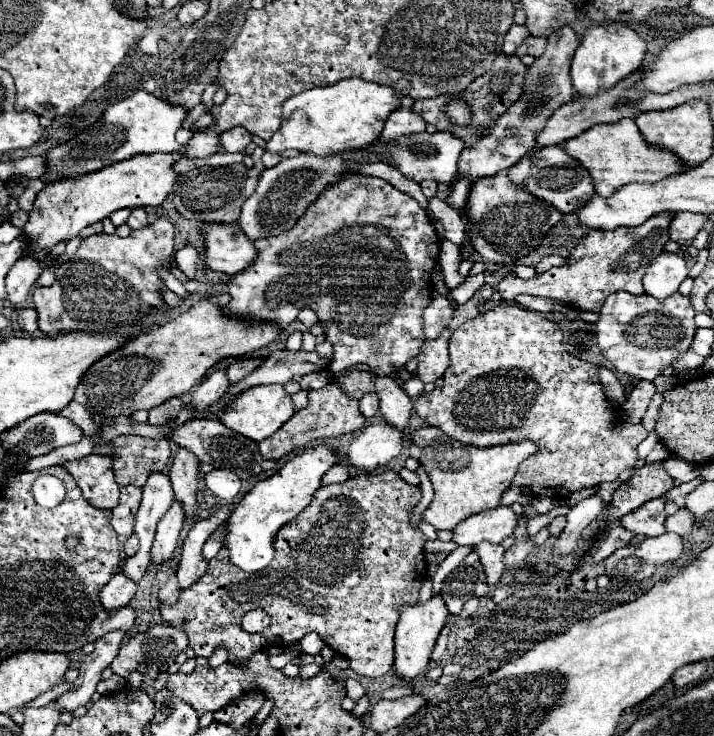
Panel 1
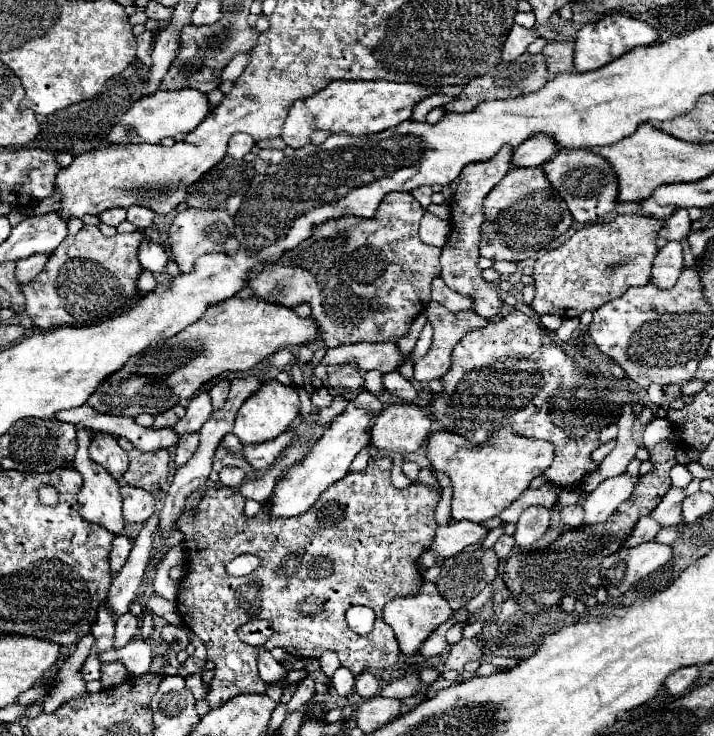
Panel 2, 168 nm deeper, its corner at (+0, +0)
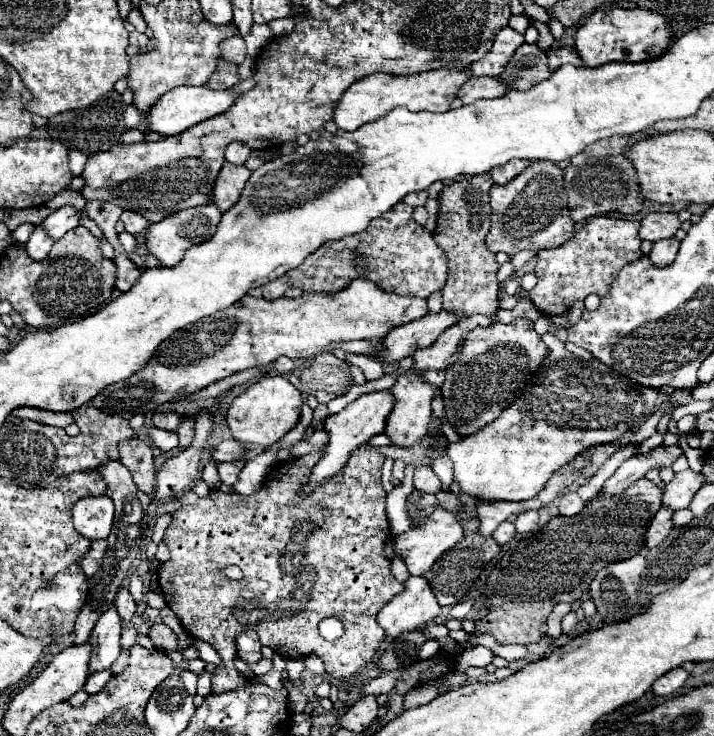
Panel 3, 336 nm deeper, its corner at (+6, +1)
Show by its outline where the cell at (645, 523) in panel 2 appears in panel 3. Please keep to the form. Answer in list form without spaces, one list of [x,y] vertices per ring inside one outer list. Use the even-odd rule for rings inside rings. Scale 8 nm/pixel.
[[[661,508],[655,516],[653,522],[647,530],[647,548],[655,548],[663,542],[663,538],[673,530],[673,510],[671,508]]]

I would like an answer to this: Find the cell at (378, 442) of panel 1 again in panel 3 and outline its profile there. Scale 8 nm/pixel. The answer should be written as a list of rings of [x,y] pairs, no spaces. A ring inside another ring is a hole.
[[[415,368],[403,372],[395,386],[391,388],[393,394],[395,394],[395,408],[387,420],[387,428],[385,428],[385,434],[391,438],[393,444],[397,446],[413,446],[415,442],[419,442],[425,434],[427,434],[427,428],[429,428],[429,422],[431,422],[431,402],[441,394],[437,386],[429,384],[423,380],[423,372],[417,372]]]

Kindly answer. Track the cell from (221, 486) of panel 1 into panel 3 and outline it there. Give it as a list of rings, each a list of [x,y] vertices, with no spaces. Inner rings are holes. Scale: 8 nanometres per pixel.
[[[233,460],[233,462],[223,462],[217,466],[217,472],[219,472],[219,480],[227,486],[233,486],[237,482],[237,476],[241,472],[241,468],[245,466],[245,460]]]

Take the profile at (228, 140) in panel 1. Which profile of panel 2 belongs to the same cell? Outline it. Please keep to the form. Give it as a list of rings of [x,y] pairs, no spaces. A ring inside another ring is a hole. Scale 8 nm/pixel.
[[[237,133],[237,135],[231,137],[231,141],[227,145],[227,155],[235,157],[235,159],[243,159],[253,149],[253,145],[255,145],[255,141],[253,141],[251,135]]]

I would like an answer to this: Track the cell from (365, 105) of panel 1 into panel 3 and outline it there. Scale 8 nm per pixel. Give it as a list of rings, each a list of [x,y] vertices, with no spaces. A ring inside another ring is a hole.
[[[437,68],[411,76],[393,76],[393,74],[369,74],[343,94],[341,104],[335,108],[335,124],[341,130],[357,130],[359,126],[373,122],[397,106],[405,106],[409,110],[429,110],[429,112],[445,112],[451,108],[451,102],[457,98],[459,88],[469,80],[469,70],[447,70]]]

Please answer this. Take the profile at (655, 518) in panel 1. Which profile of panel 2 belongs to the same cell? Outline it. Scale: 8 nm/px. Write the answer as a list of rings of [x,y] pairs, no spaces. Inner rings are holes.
[[[671,487],[661,503],[651,511],[651,519],[655,519],[661,527],[675,527],[681,523],[681,503],[685,499],[685,491]]]

